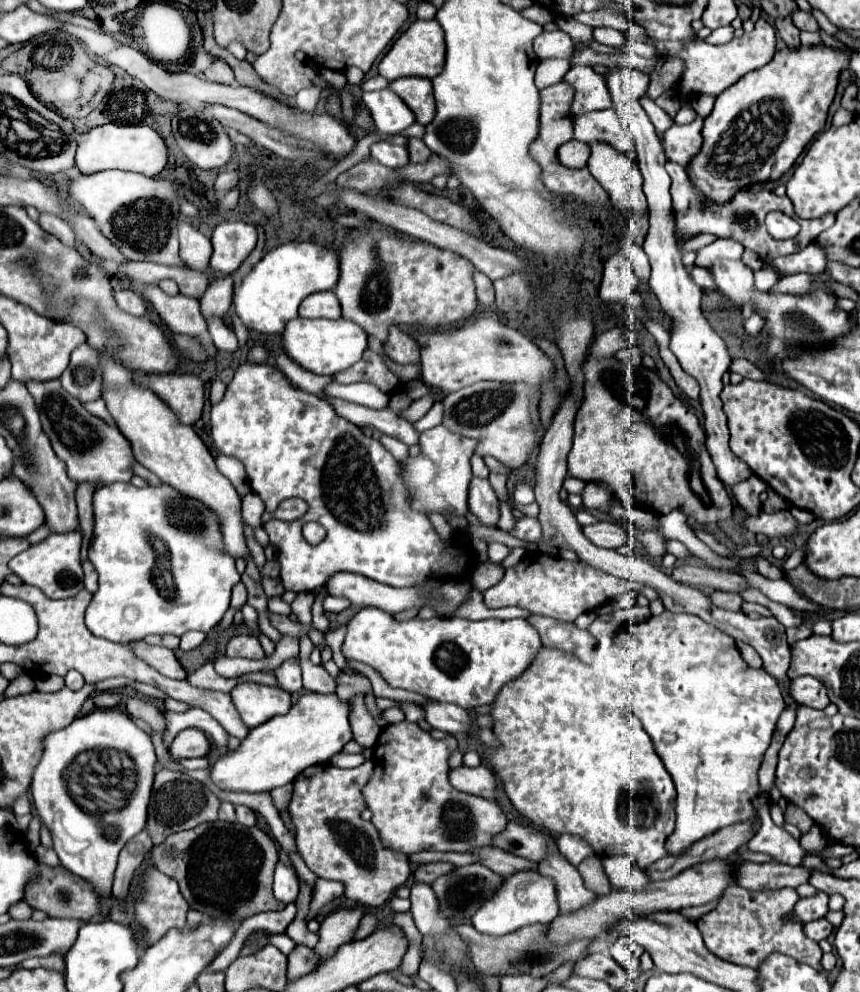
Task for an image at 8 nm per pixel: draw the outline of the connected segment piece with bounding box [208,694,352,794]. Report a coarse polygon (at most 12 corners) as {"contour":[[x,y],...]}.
{"contour":[[304,694],[210,768],[268,792],[352,740],[348,704]]}

